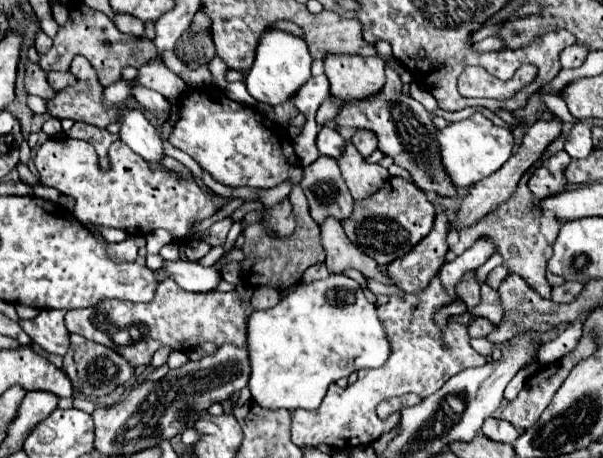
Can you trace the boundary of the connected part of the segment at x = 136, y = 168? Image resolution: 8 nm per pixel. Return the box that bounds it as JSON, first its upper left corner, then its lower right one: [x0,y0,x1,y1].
[35,138,231,240]

